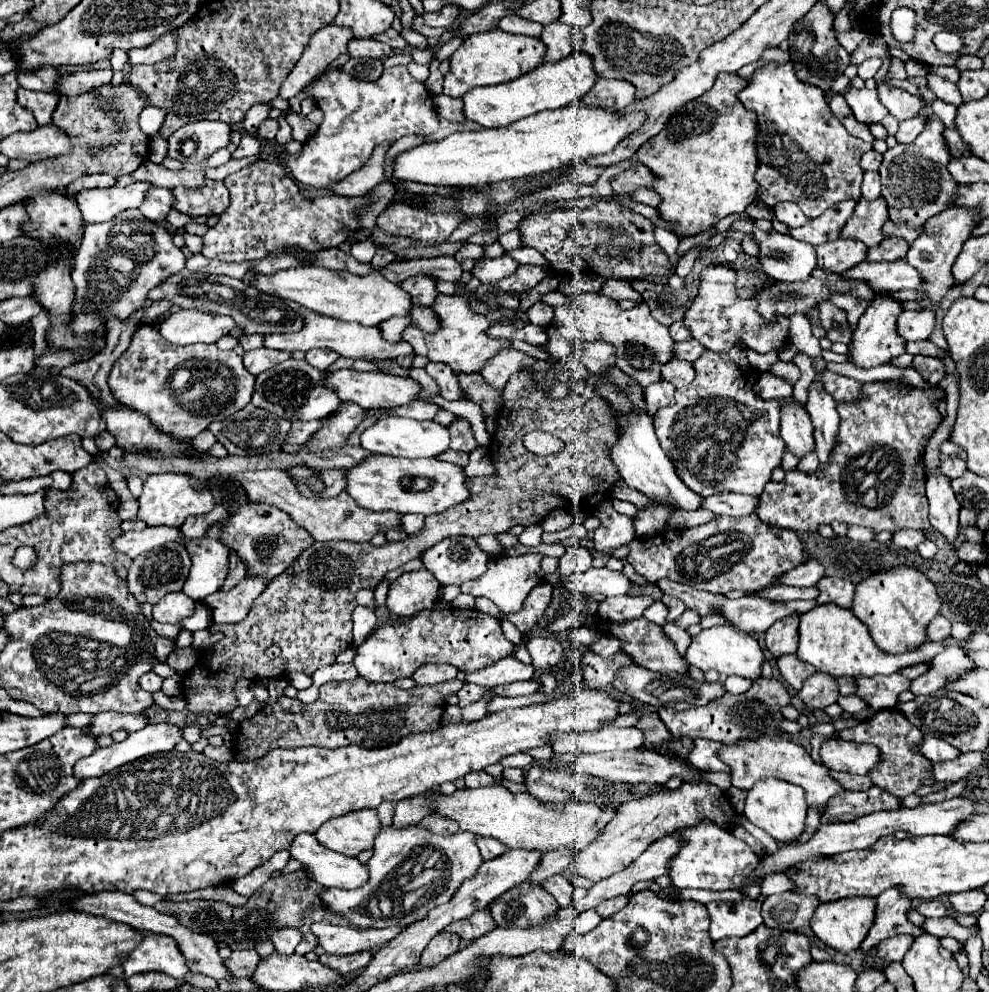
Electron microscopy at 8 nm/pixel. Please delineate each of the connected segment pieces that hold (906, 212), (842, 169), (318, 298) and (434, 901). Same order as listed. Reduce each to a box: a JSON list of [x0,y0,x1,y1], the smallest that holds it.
[[879,112,957,228],[737,62,871,220],[251,248,439,332],[319,826,483,928]]

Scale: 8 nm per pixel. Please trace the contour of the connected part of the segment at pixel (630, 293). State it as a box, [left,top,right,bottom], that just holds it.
[601,280,643,302]

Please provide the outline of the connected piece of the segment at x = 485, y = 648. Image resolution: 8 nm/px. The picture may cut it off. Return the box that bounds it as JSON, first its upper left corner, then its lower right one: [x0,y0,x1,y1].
[353,608,515,682]

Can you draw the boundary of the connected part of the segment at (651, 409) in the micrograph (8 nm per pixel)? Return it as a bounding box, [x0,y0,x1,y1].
[643,382,675,416]

